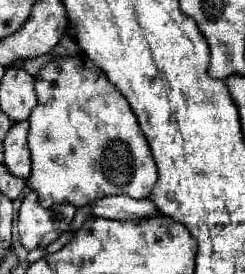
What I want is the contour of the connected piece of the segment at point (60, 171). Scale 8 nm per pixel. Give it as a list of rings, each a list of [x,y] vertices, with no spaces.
[[[56,57],[40,69],[36,77],[36,95],[38,105],[28,117],[28,145],[32,153],[28,185],[38,193],[42,207],[64,201],[80,207],[108,195],[130,195],[134,199],[150,195],[152,185],[156,183],[156,163],[150,153],[150,145],[126,97],[106,79],[102,69],[84,57]]]

